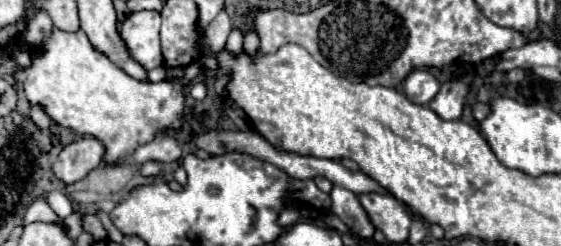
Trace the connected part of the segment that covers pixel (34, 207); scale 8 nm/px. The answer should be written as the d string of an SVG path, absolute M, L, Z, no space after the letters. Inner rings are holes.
M42 198L34 200L34 202L28 206L28 210L26 210L26 214L24 214L24 220L22 220L22 226L28 226L28 224L40 222L40 220L46 220L46 222L58 220L58 222L60 222L60 218L52 212L52 208L50 208L50 206L46 204L46 200L42 200Z

